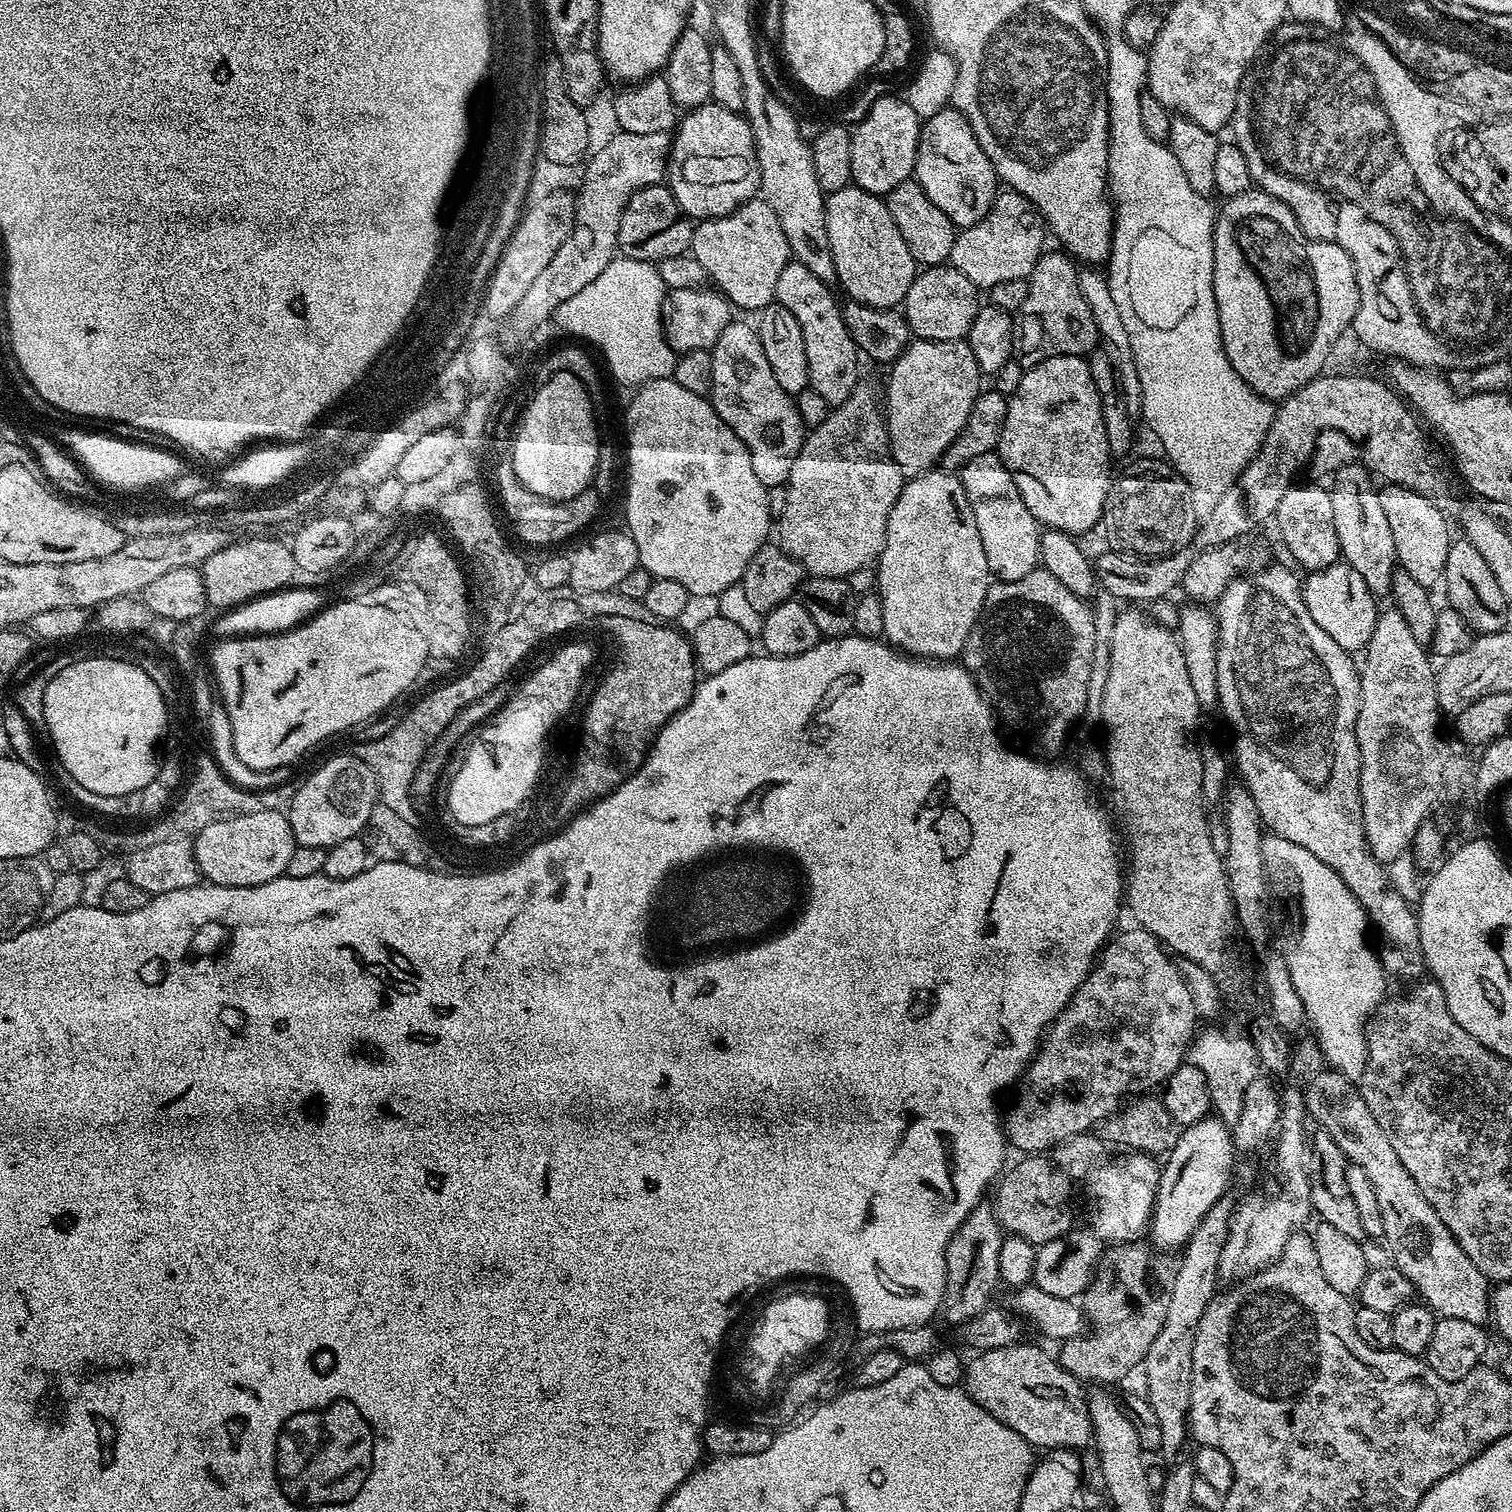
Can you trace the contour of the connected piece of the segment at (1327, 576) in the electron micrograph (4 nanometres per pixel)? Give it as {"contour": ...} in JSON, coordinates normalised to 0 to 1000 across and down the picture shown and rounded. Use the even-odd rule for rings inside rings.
{"contour":[[[884,372],[873,378],[865,378],[861,384],[861,391],[869,411],[872,411],[872,414],[874,414],[874,417],[888,427],[888,430],[892,433],[901,432],[909,419],[911,395],[903,385],[901,385],[901,380],[890,372]]]}

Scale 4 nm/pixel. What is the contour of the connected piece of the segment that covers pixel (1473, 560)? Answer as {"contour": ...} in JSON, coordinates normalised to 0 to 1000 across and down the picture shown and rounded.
{"contour":[[[961,356],[959,366],[955,372],[954,389],[958,391],[957,399],[967,407],[974,419],[993,418],[998,415],[999,397],[993,393],[993,390],[985,378],[985,374],[983,374],[983,369],[980,369],[980,366],[975,364],[972,357]]]}

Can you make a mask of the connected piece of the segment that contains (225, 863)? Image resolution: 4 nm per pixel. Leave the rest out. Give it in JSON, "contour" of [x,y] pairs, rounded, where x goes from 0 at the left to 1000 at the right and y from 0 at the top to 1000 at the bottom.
{"contour":[[[187,536],[168,537],[138,545],[129,552],[128,561],[133,579],[148,586],[173,585],[190,576],[196,555]]]}

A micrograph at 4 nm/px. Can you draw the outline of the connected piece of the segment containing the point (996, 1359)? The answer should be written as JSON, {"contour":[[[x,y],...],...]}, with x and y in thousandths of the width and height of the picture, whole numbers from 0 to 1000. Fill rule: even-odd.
{"contour":[[[673,888],[665,891],[658,891],[656,895],[655,895],[655,899],[656,899],[656,907],[653,905],[651,905],[648,907],[647,903],[642,903],[641,901],[639,905],[639,920],[640,923],[642,923],[644,926],[650,927],[651,929],[655,930],[655,933],[657,938],[659,938],[663,942],[667,943],[671,948],[675,948],[677,952],[680,954],[684,958],[714,958],[717,956],[720,956],[722,954],[722,942],[720,940],[719,924],[718,921],[716,921],[715,919],[715,918],[716,918],[715,913],[710,911],[709,909],[702,904],[700,900],[696,896],[695,897],[688,891],[677,888],[678,888]]]}

